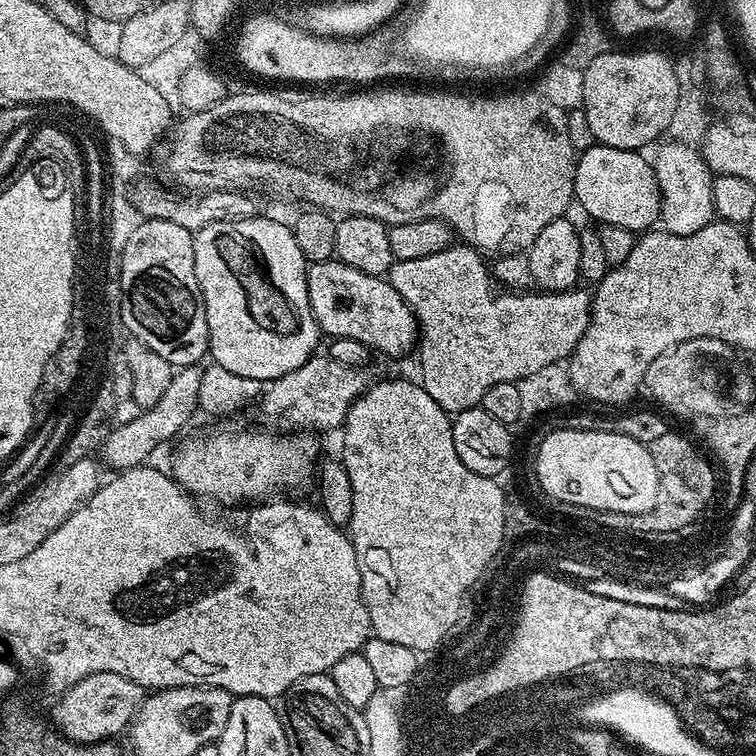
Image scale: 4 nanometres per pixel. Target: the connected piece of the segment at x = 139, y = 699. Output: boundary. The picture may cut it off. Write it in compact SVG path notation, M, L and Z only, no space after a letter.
M109 672L90 674L86 678L82 678L82 682L78 682L67 688L66 691L59 693L57 700L60 701L53 706L50 720L60 735L76 744L96 744L99 740L112 740L123 728L125 731L131 725L137 710L144 702L145 695L145 689L130 678L122 678L122 674L110 674Z

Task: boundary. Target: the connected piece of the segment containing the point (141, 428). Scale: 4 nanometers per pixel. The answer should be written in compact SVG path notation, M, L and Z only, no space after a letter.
M192 365L175 371L169 389L162 394L157 405L145 409L137 419L122 425L115 425L100 447L101 461L105 467L121 472L128 468L141 467L152 452L160 445L172 439L197 411L200 382L203 369Z

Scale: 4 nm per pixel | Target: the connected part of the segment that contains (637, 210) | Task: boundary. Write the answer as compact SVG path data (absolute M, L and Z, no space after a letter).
M593 144L592 147L579 153L574 186L576 187L575 203L584 207L584 212L590 219L600 220L601 225L622 226L634 234L643 234L660 219L660 187L656 170L653 161L649 157L647 160L639 151L631 152L611 148L605 144Z

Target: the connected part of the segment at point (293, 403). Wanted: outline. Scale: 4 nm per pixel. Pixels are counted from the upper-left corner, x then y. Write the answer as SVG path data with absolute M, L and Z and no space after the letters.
M317 354L298 366L298 370L290 370L290 374L271 381L265 387L258 400L260 412L268 420L289 424L292 427L289 429L303 430L309 434L339 429L350 406L370 383L369 377L364 377L364 374L361 369L342 366L342 362L334 362L327 355Z

